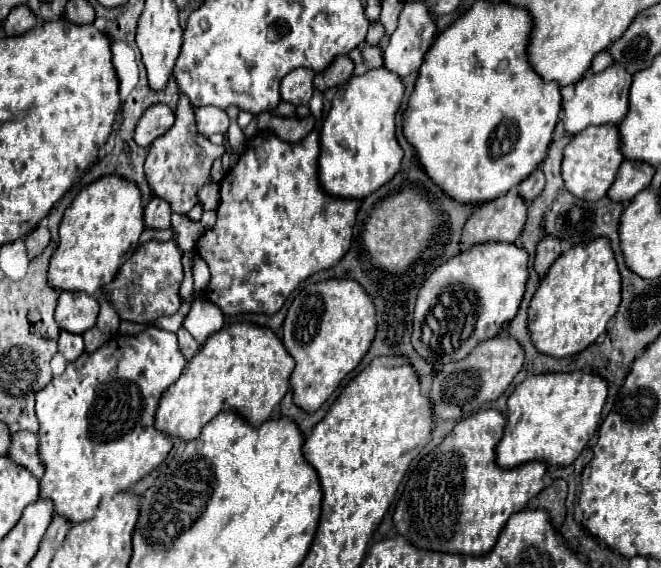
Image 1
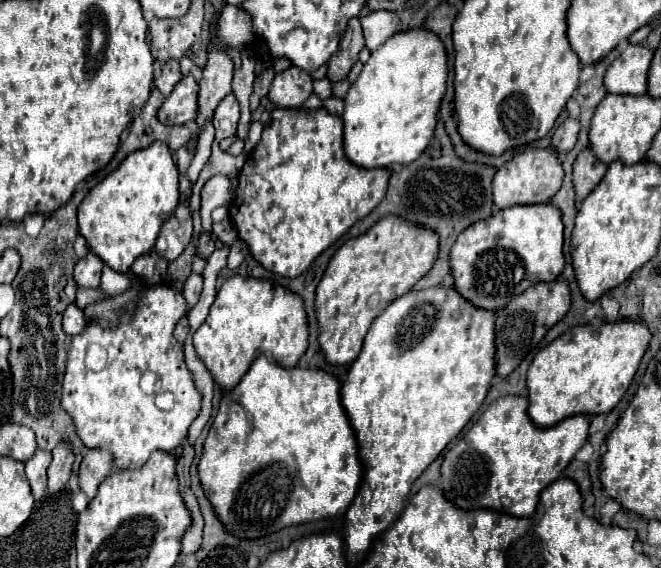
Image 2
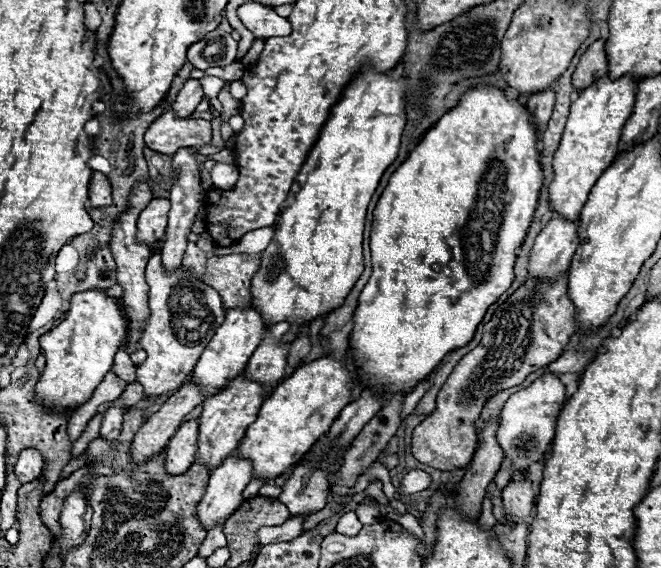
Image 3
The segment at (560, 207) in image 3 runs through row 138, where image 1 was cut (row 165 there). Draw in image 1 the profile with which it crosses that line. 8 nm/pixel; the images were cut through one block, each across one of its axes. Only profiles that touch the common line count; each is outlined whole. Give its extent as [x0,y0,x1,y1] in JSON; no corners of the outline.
[562,126,624,200]

